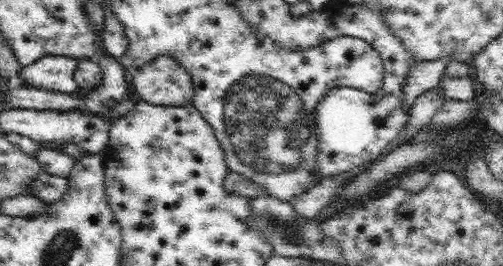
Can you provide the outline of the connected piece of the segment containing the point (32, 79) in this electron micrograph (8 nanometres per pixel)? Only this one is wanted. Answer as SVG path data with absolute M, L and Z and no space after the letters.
M40 54L33 64L23 67L18 76L24 88L74 95L78 90L74 80L78 64L76 58Z

